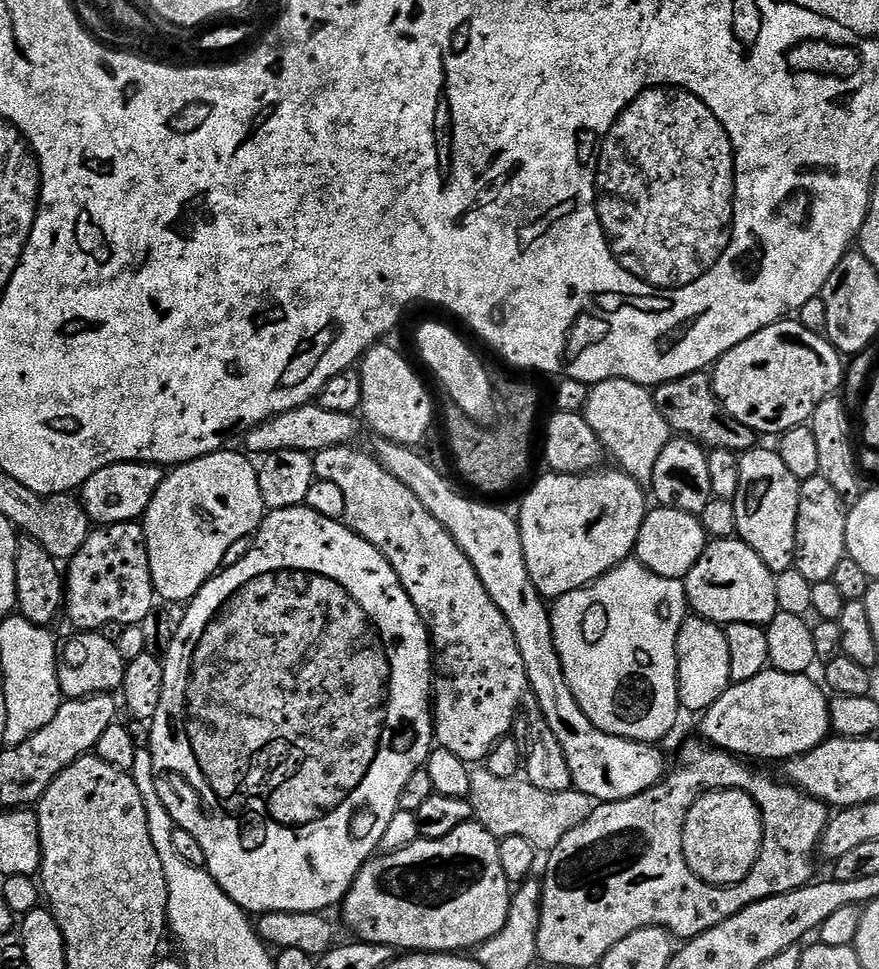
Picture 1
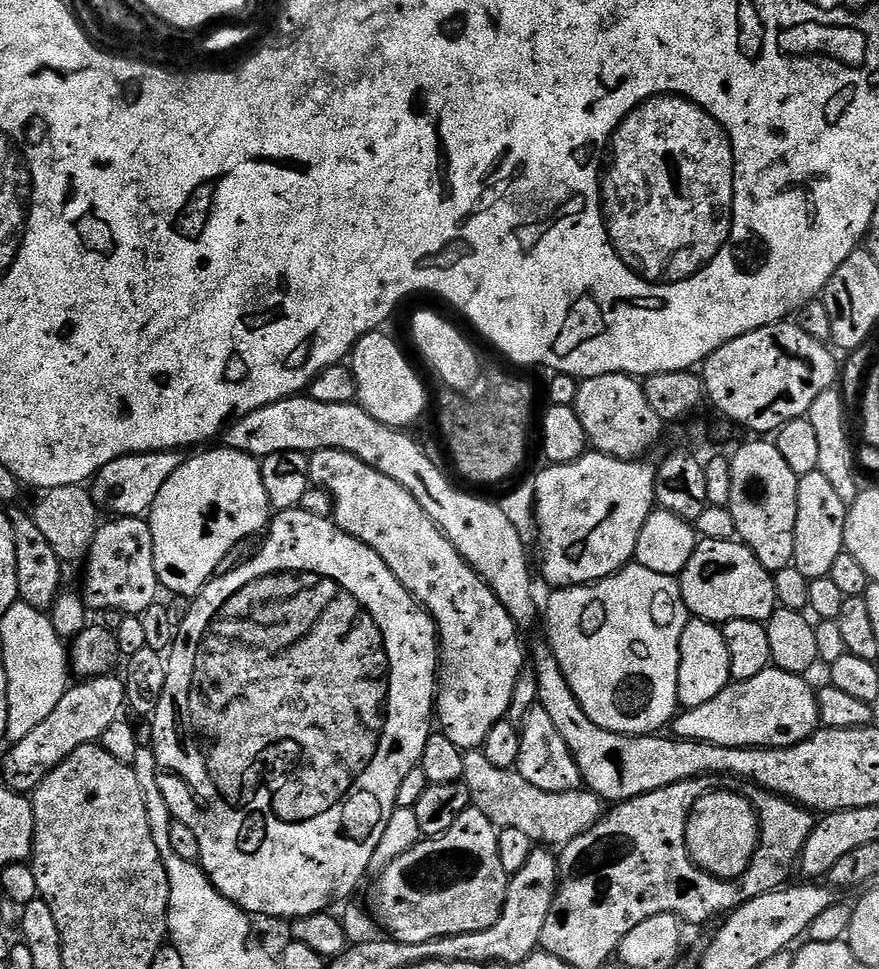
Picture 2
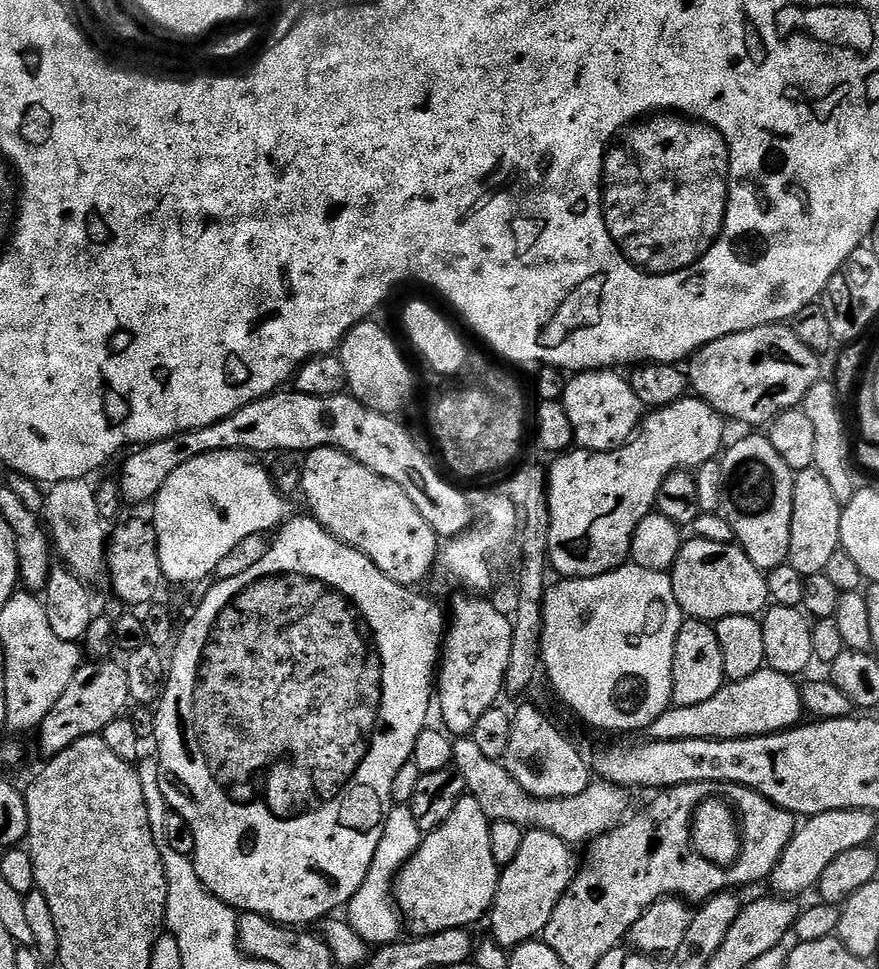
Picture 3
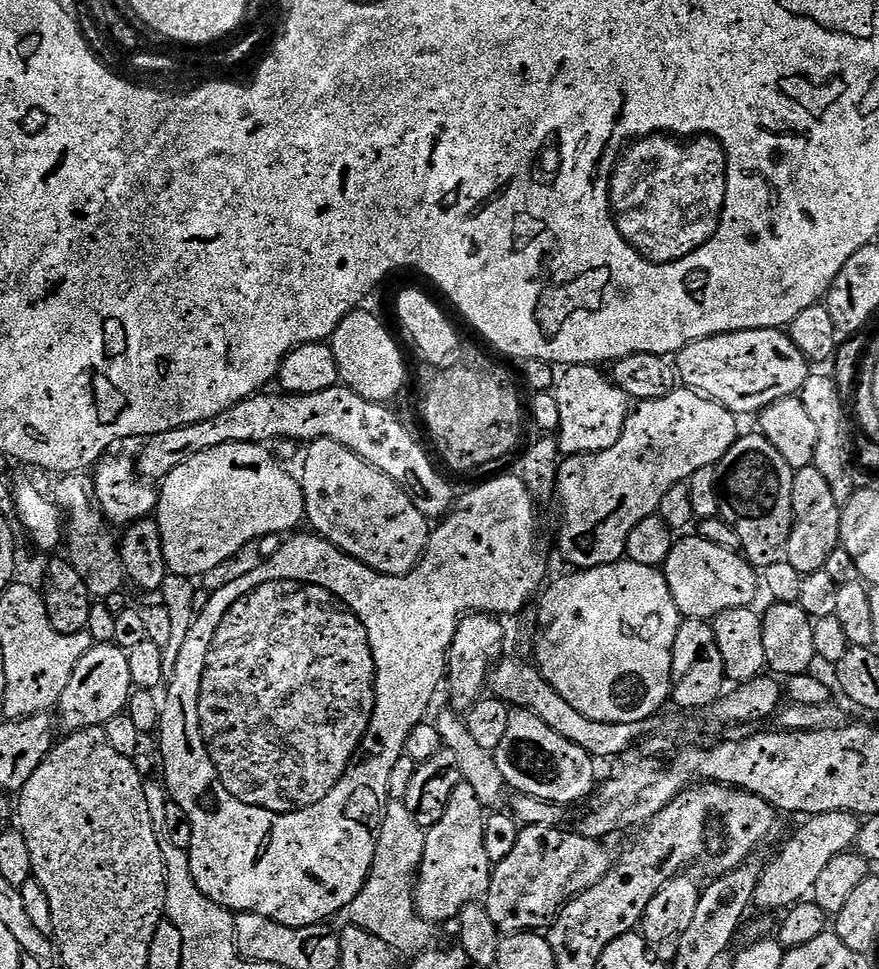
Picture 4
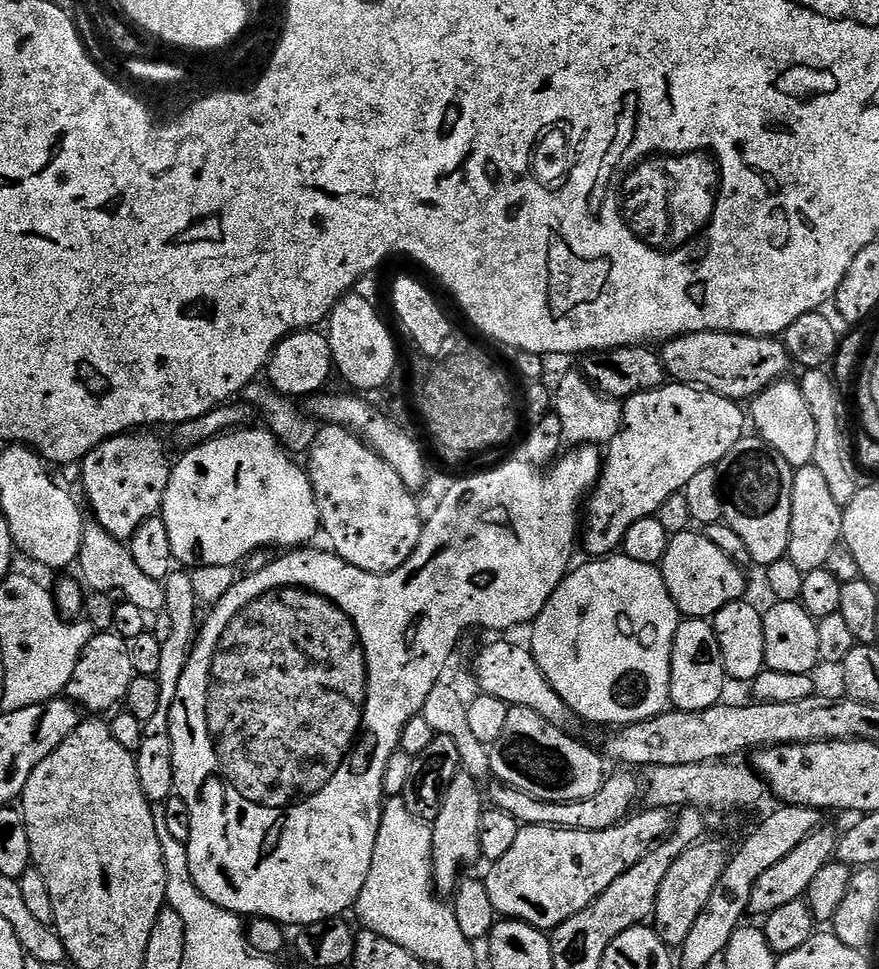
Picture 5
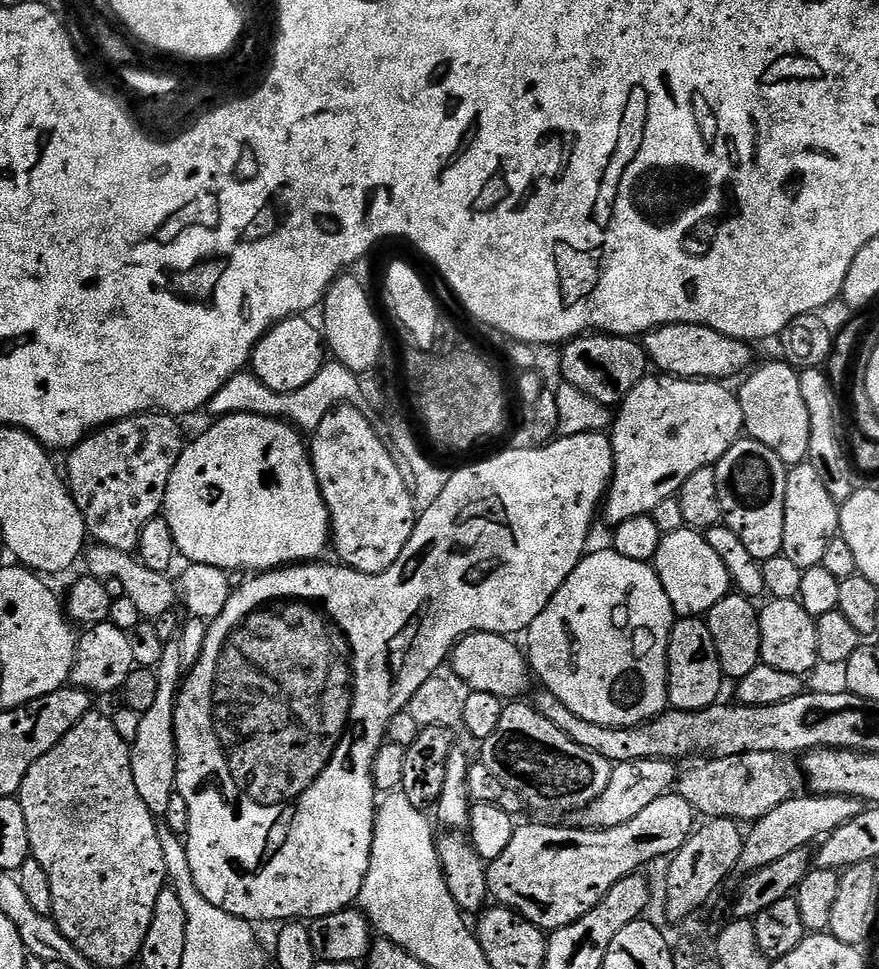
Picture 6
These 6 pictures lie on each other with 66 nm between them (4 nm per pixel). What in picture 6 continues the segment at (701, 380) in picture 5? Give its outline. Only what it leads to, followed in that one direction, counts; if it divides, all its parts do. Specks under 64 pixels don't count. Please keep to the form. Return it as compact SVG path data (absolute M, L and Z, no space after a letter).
M667 324L654 328L643 337L642 343L648 351L649 361L655 367L657 364L663 375L679 376L681 380L728 382L731 376L739 377L753 367L751 343L735 340L726 334L718 334L718 330L697 324Z

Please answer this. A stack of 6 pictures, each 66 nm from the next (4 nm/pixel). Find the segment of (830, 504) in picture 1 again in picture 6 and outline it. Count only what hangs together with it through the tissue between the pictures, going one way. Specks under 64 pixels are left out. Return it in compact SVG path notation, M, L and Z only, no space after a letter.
M810 463L793 464L786 478L786 518L782 518L782 554L800 568L818 568L830 542L840 530L840 505L826 491Z

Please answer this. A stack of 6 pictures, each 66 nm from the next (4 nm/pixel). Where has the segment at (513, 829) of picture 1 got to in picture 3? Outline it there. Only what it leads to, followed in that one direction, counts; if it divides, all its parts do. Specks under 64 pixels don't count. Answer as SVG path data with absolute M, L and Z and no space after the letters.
M460 738L453 743L452 759L456 771L462 774L466 782L467 795L476 799L489 820L514 822L525 830L541 828L573 846L597 840L612 828L620 827L633 811L632 800L628 797L631 796L629 789L607 782L593 782L582 794L565 800L535 799L526 790L522 790L518 782L514 782L501 761L486 758L486 754L478 750L478 742L470 738Z

